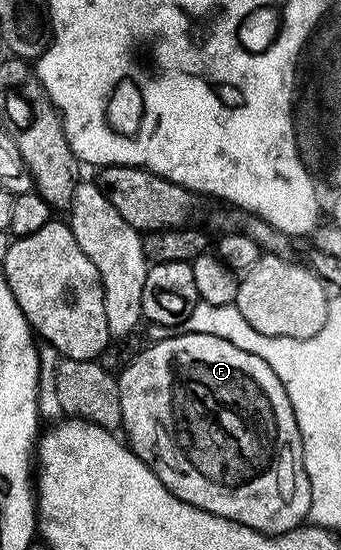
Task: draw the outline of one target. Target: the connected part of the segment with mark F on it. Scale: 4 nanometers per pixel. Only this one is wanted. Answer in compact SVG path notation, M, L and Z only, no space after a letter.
M178 332L175 338L166 338L163 342L158 342L155 346L150 346L147 350L142 350L126 366L123 374L117 375L118 387L122 393L122 424L125 441L128 443L134 455L180 500L200 508L204 512L212 512L221 518L232 520L236 524L244 524L261 534L287 534L298 529L307 521L310 505L312 504L312 492L304 472L302 463L302 437L298 432L296 418L292 412L292 404L286 395L286 389L272 368L260 360L252 352L244 352L244 348L236 348L226 338L221 338L215 334L187 334Z

